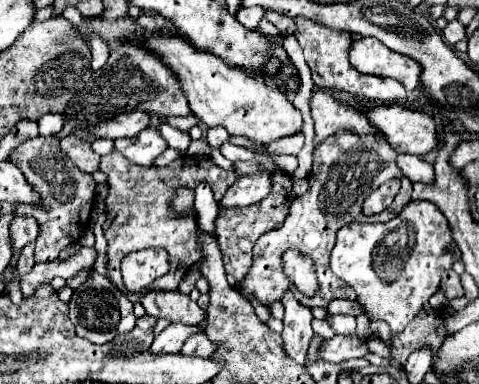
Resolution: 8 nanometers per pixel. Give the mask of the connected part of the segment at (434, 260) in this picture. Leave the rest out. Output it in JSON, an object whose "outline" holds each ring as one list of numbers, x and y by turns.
{"outline":[[411,201,387,223,349,223,341,227,331,251,331,271,355,289,369,319,385,321,393,333,401,333,439,289,443,271,459,259,461,251,439,207,431,201]]}

